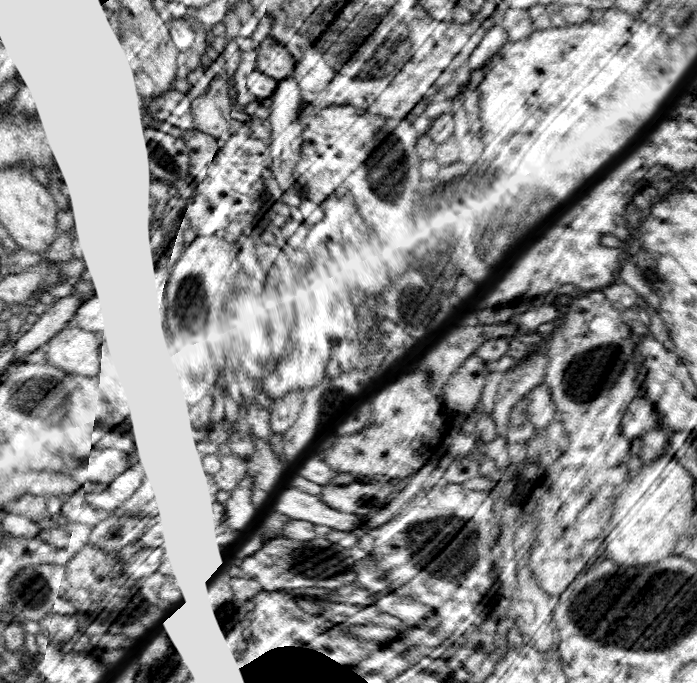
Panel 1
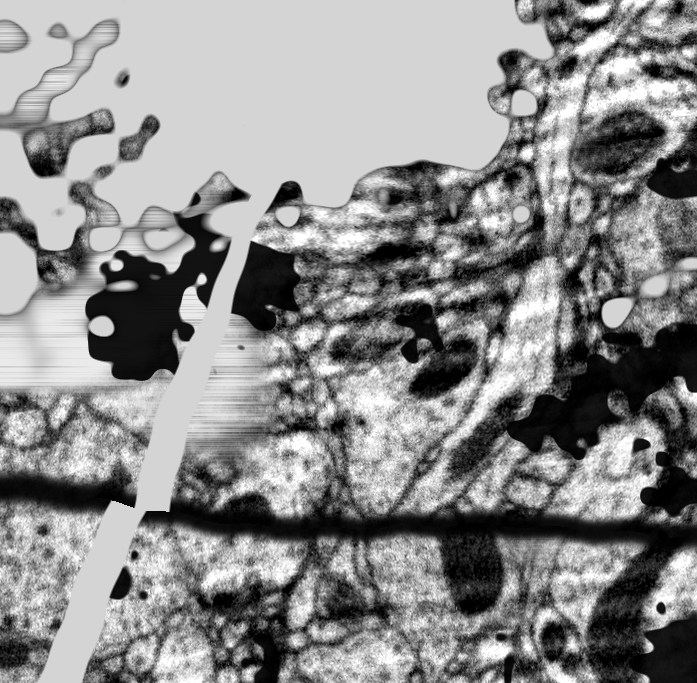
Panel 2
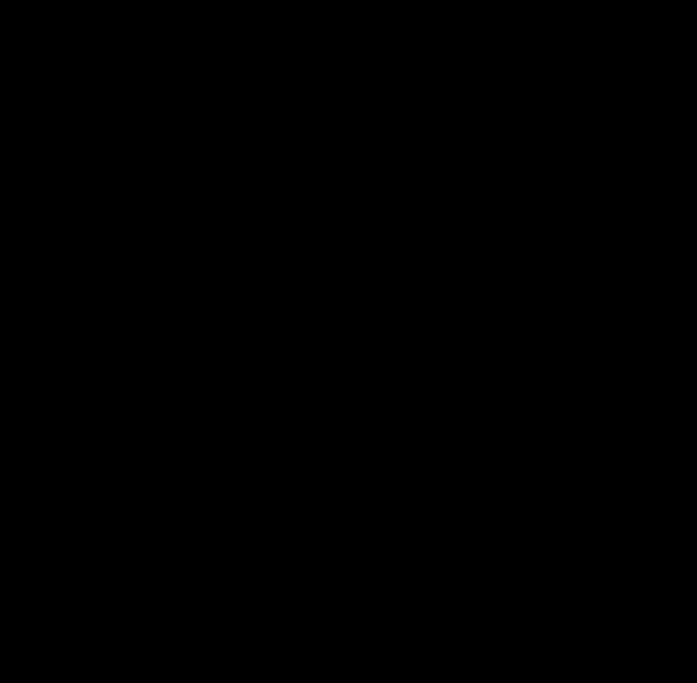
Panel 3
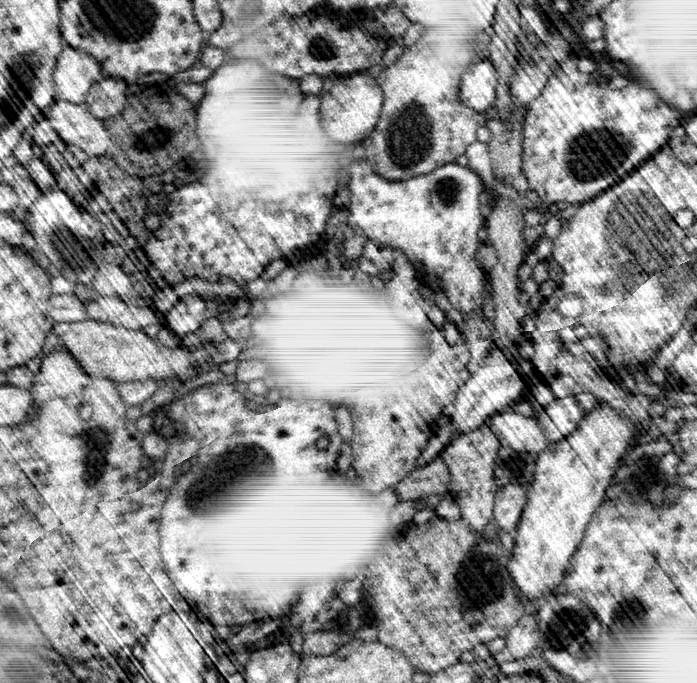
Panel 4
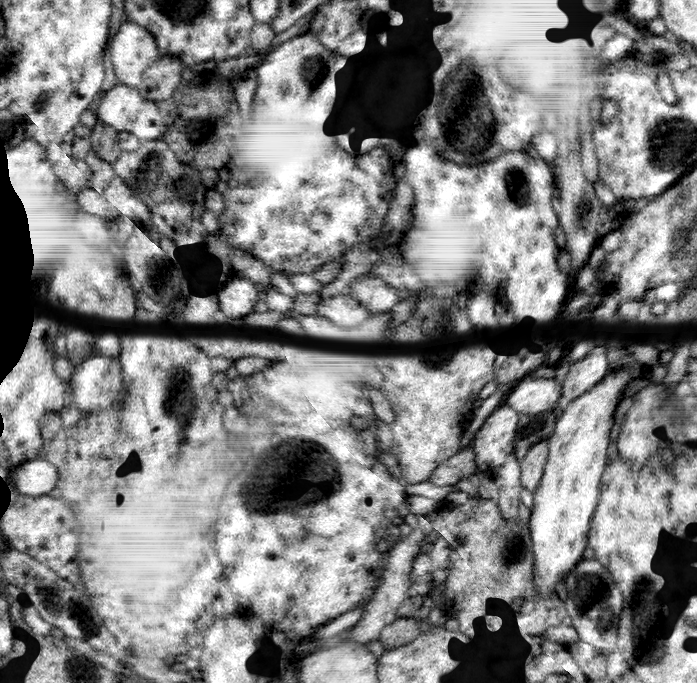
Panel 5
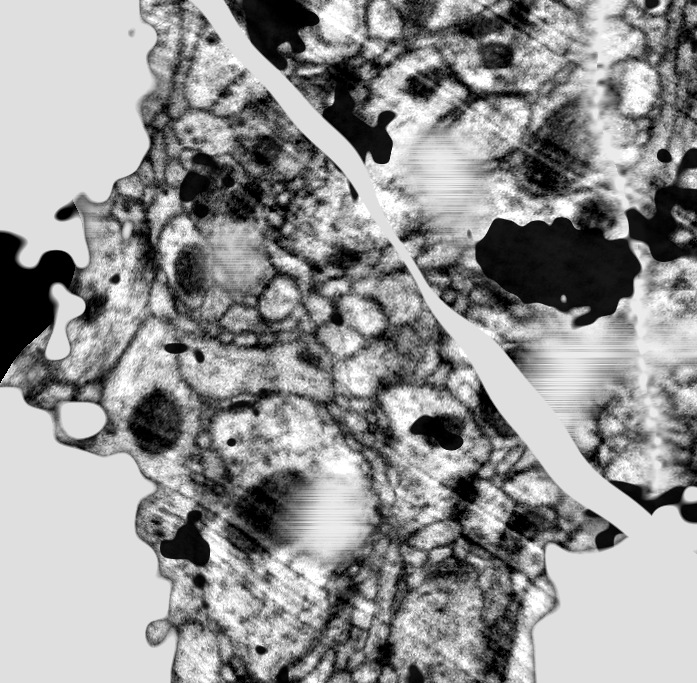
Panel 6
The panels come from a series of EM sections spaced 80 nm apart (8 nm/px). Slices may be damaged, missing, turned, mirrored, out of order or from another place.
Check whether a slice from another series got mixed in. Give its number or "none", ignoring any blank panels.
1

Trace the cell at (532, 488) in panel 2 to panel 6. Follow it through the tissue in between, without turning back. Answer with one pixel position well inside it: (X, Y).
(527, 487)

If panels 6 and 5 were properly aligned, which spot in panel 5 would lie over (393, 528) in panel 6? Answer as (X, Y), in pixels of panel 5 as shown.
(401, 467)

